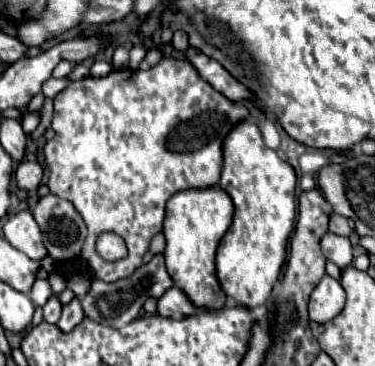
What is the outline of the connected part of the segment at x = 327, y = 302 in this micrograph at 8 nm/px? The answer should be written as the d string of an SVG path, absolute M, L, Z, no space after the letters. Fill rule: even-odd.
M323 276L323 280L311 294L309 318L319 324L325 324L343 310L343 304L345 304L345 290L341 282L333 280L331 276Z

